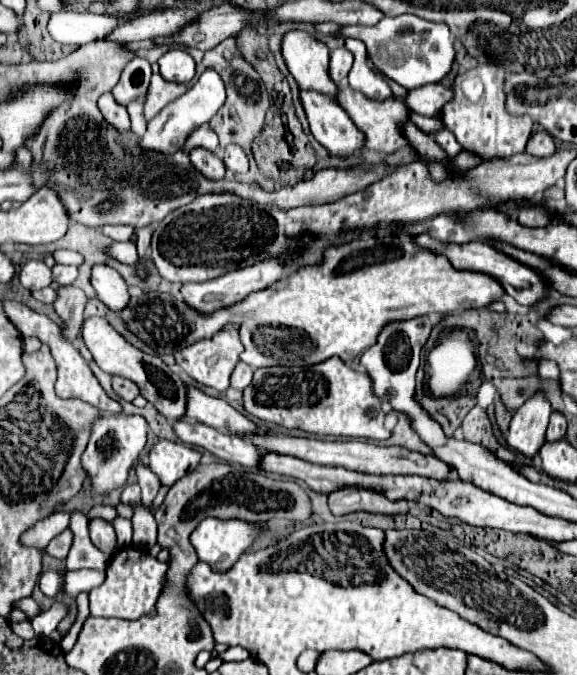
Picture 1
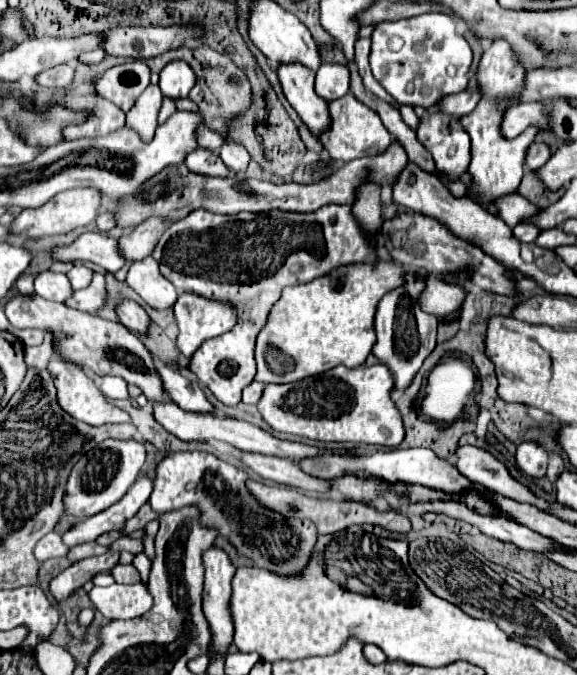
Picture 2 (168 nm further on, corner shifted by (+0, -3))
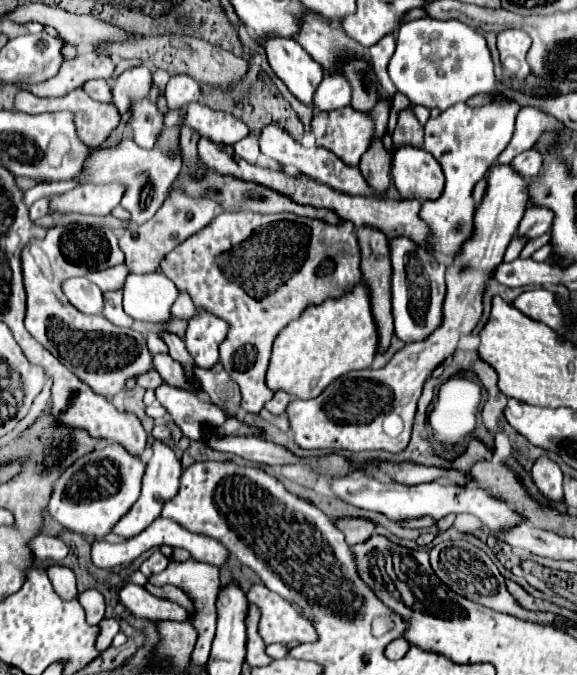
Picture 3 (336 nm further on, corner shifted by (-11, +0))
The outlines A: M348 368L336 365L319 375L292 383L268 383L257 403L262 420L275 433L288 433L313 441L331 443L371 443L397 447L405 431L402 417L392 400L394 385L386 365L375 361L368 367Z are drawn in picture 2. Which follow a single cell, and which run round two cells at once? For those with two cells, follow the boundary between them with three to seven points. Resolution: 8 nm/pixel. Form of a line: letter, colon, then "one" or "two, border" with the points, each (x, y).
A: one

